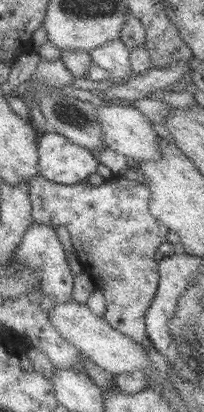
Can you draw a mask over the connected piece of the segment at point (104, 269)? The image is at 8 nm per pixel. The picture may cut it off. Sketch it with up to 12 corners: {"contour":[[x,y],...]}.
{"contour":[[145,183],[28,185],[34,222],[66,226],[106,298],[147,351],[169,227]]}

